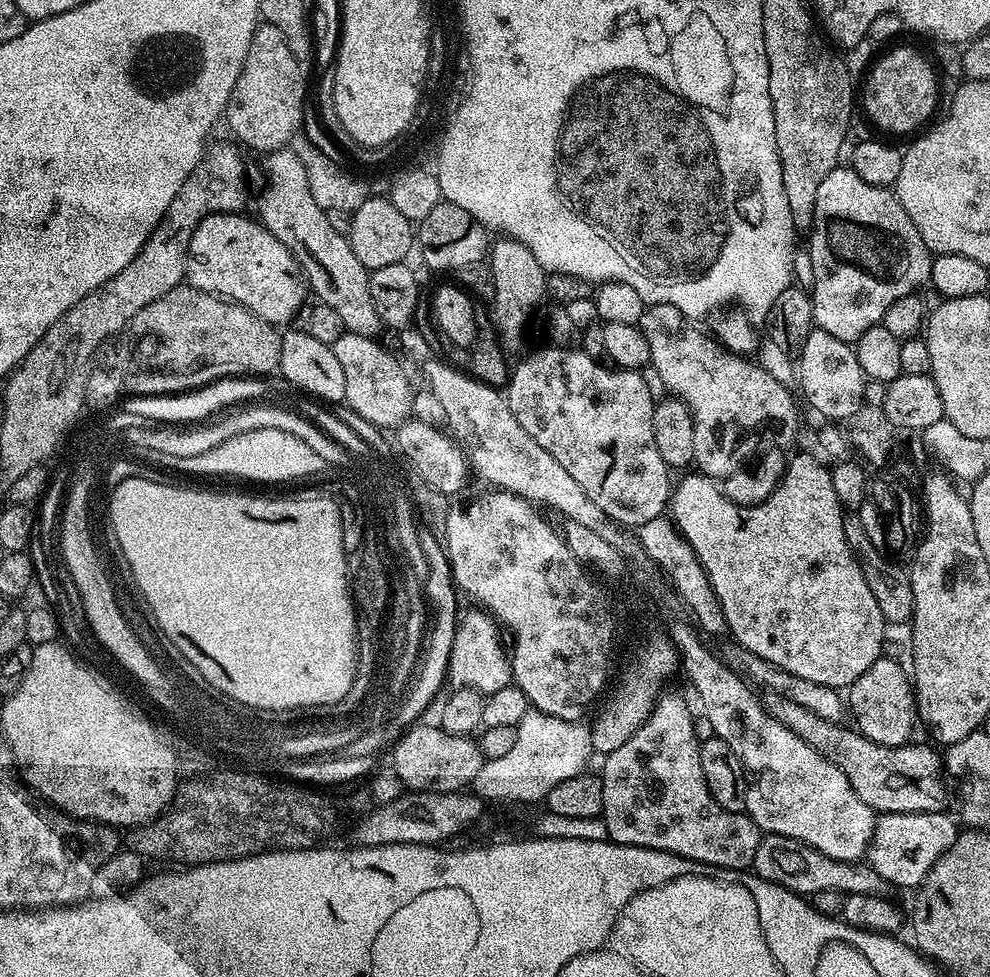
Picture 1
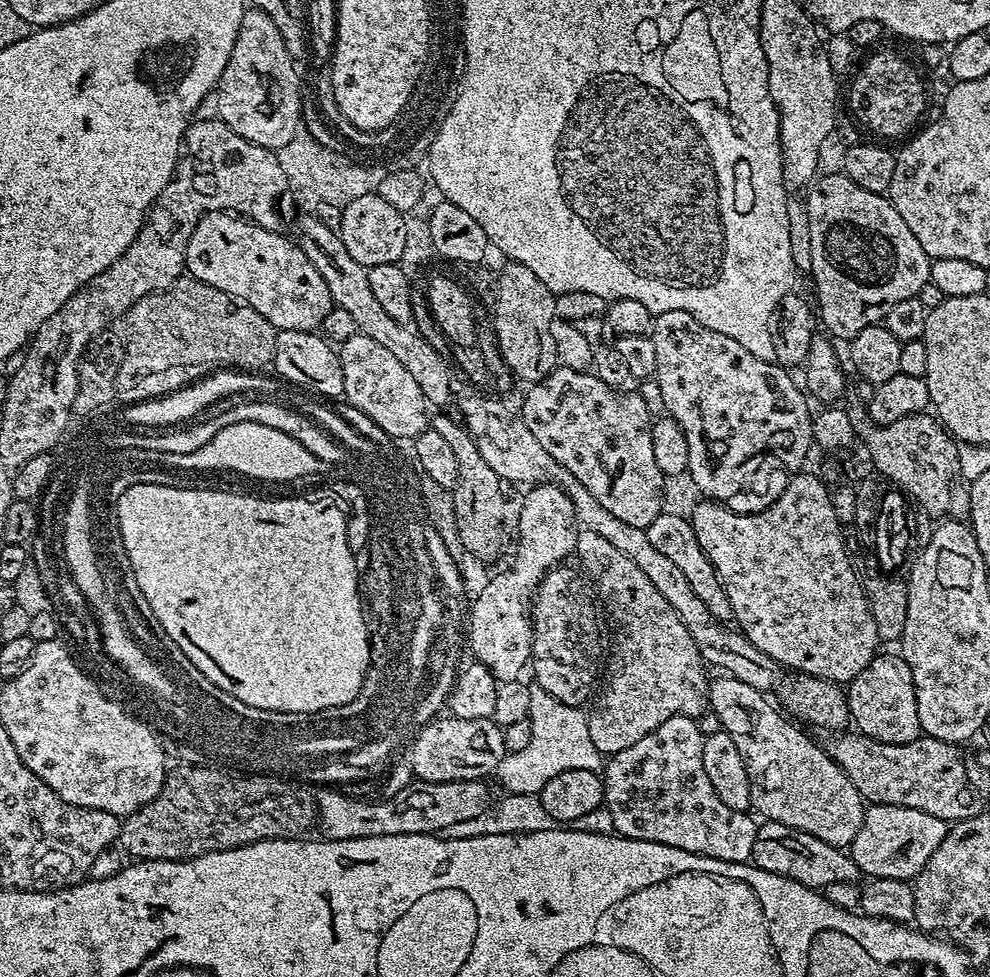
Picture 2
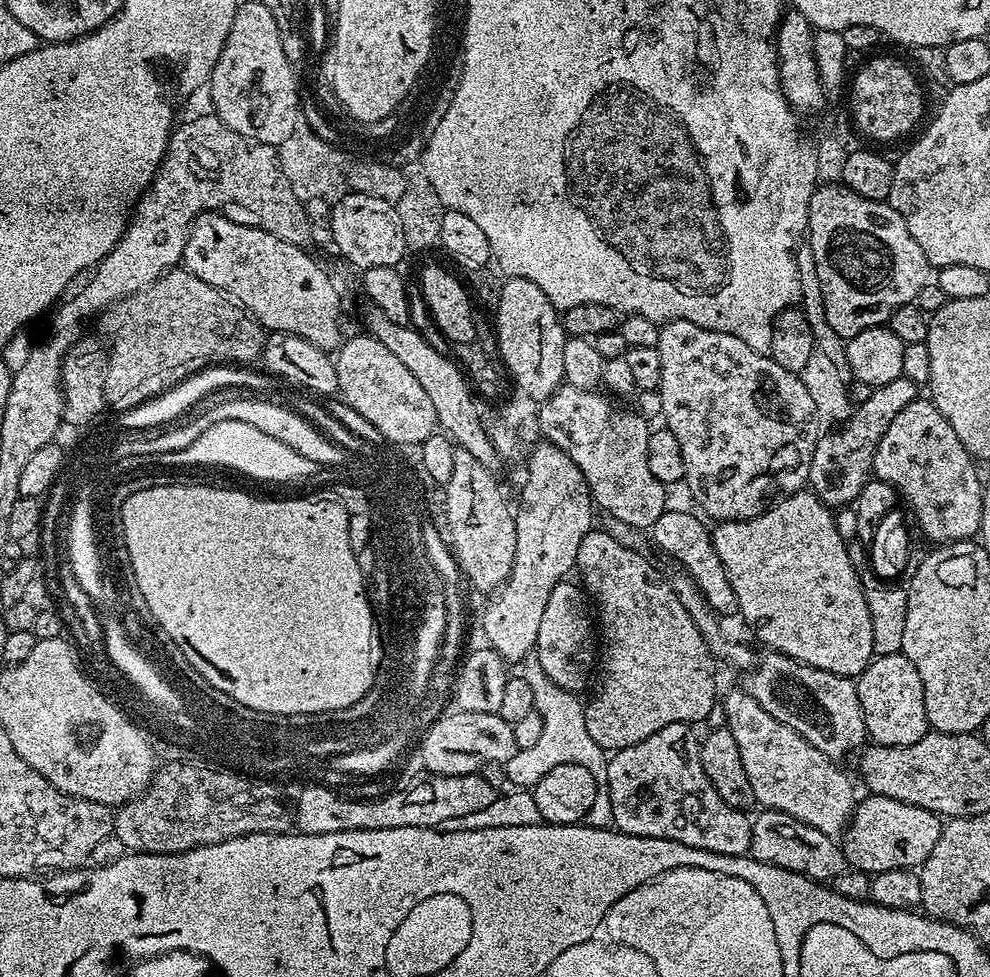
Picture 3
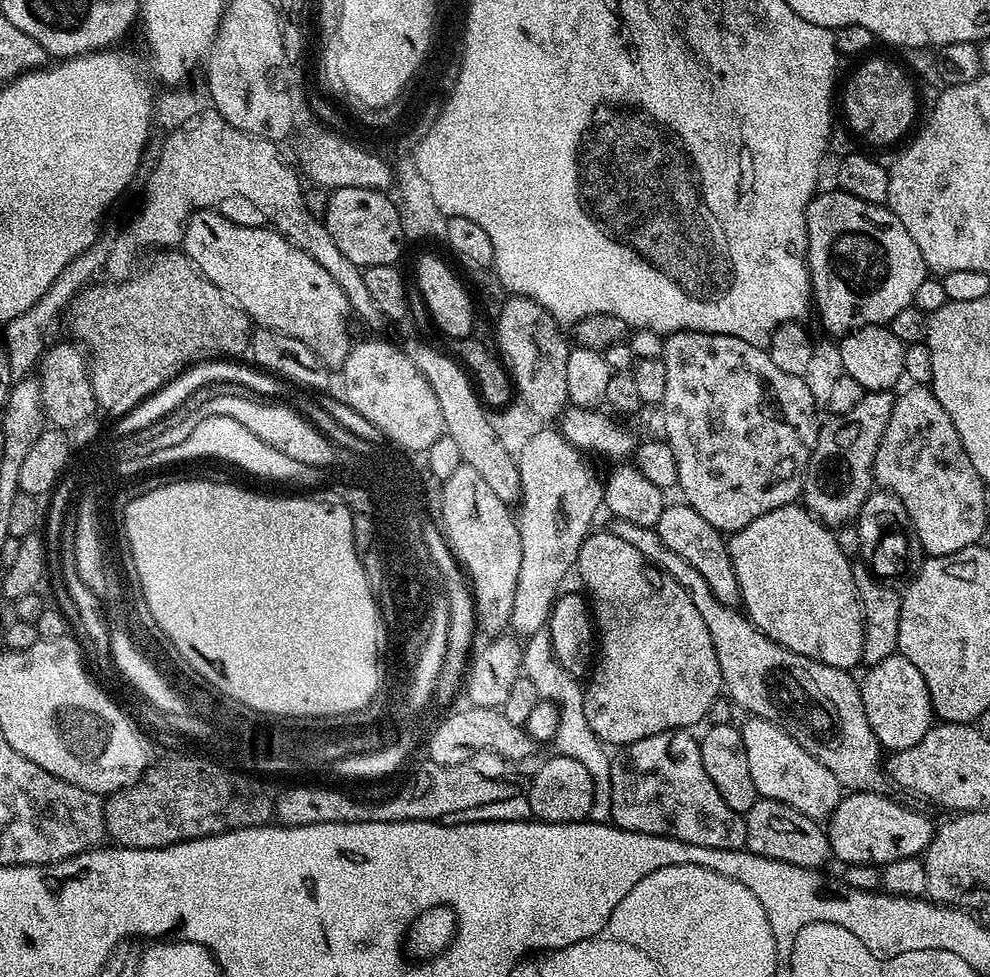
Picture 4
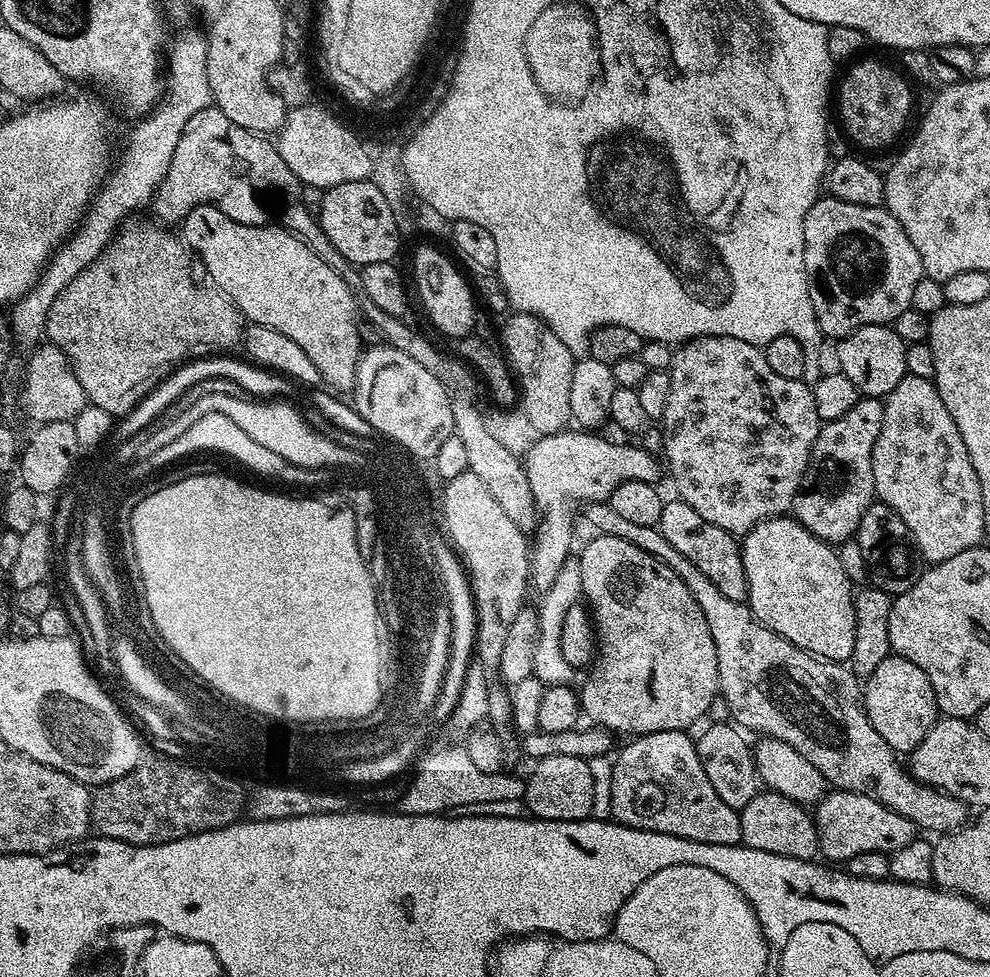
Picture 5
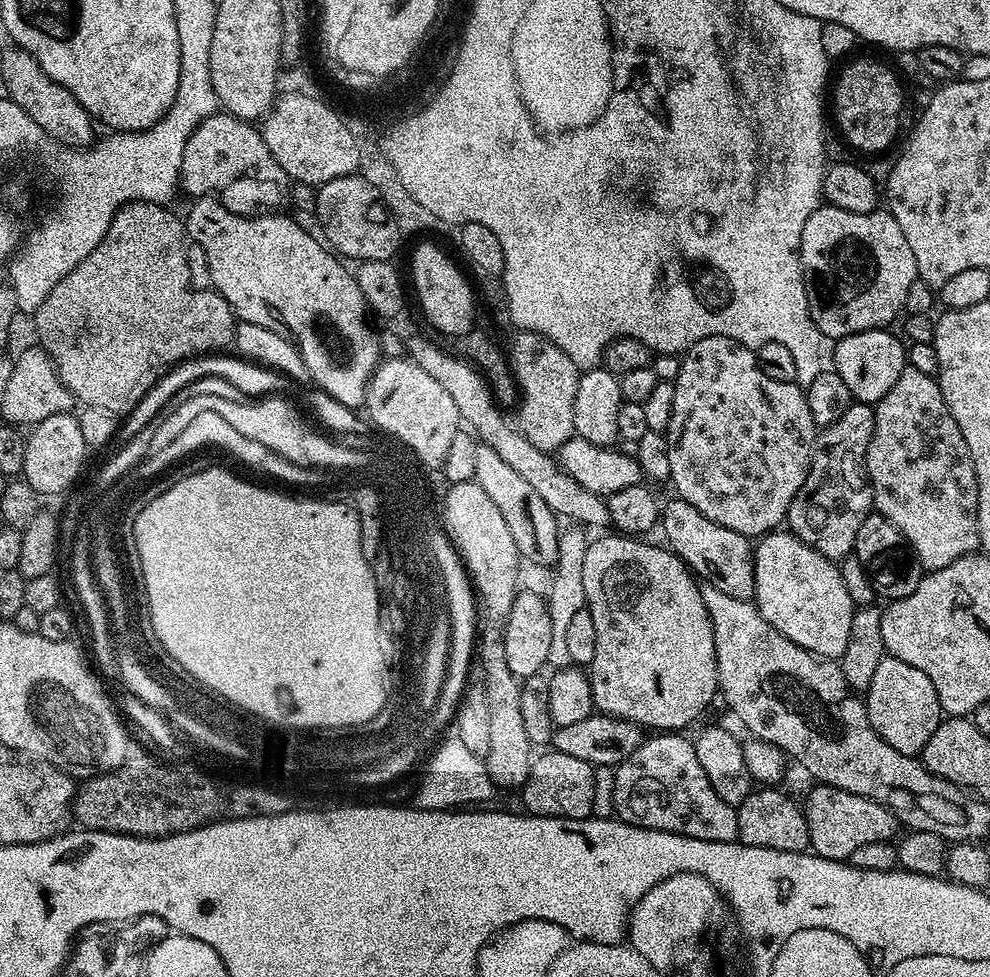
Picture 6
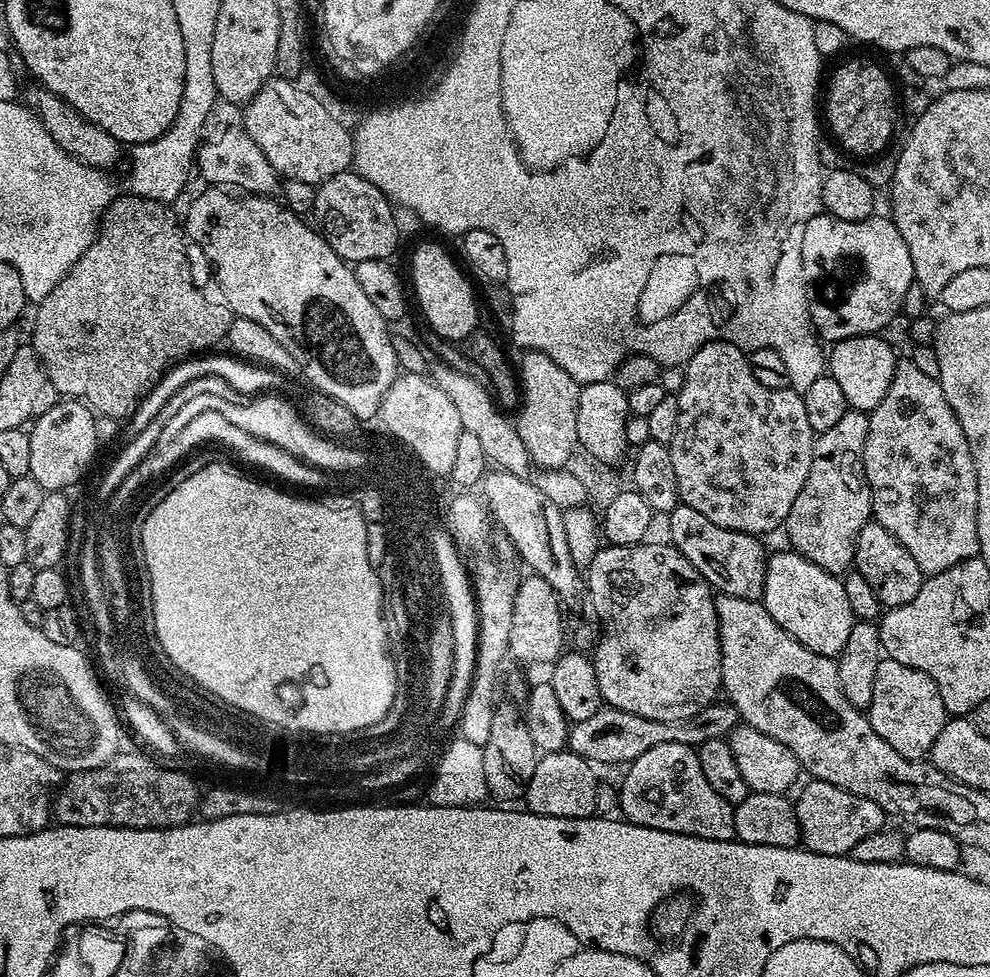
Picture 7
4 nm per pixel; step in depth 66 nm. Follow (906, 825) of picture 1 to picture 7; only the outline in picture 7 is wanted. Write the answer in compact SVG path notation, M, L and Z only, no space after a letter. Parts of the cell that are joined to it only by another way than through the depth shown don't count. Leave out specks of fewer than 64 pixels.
M809 779L807 781L808 785L800 792L800 797L795 797L794 803L796 806L796 817L798 818L798 824L800 826L800 839L802 841L803 847L809 852L817 852L823 856L847 856L852 853L854 846L858 846L858 842L862 842L862 838L866 838L870 834L881 831L885 827L884 820L886 820L886 814L884 811L877 806L874 802L870 802L870 798L862 798L861 796L855 796L850 794L846 790L842 790L838 786L834 786L830 782L822 782L821 780Z

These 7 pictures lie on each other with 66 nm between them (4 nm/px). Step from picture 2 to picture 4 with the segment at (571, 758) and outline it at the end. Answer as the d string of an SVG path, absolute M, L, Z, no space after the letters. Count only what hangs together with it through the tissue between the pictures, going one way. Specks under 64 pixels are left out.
M547 627L539 628L534 635L527 637L526 643L523 645L524 663L522 665L523 675L530 678L530 682L534 682L534 690L538 690L540 699L548 700L556 705L556 735L554 737L555 751L561 756L569 756L578 762L582 762L582 766L586 766L586 771L590 773L590 778L594 782L594 794L600 792L600 788L610 788L610 770L612 769L612 756L606 754L605 745L594 734L594 730L590 730L590 722L586 722L586 710L584 709L584 688L582 684L576 681L577 677L573 673L568 672L560 665L556 656L552 654L552 643L550 642L550 634Z

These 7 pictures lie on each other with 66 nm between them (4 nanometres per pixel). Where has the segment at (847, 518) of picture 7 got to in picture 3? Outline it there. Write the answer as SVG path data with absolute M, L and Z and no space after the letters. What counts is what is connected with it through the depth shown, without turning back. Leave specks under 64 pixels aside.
M899 376L894 382L886 382L886 386L873 388L870 398L855 405L843 423L833 427L833 432L825 431L817 439L806 481L810 491L833 510L851 505L870 479L872 459L882 434L886 434L886 426L890 426L896 415L916 399L918 385L905 376Z

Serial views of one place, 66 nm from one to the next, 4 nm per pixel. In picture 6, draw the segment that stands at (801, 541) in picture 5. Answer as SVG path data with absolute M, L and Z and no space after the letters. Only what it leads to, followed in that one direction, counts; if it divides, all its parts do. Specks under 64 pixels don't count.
M777 530L759 537L752 557L756 608L790 642L821 658L839 658L850 642L854 605L846 594L839 567L818 550L806 546L791 531Z

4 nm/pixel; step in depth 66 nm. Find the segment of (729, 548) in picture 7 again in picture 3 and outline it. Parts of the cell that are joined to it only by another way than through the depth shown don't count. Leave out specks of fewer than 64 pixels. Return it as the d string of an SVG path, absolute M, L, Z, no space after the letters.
M664 511L662 518L654 522L650 530L651 543L653 540L666 555L673 556L681 564L680 568L691 577L706 603L718 617L732 615L735 617L740 611L738 598L734 594L734 586L730 586L730 578L726 578L726 570L722 566L722 558L718 558L718 550L714 550L709 525L704 525L705 521L695 511L692 511L693 513L672 511Z

